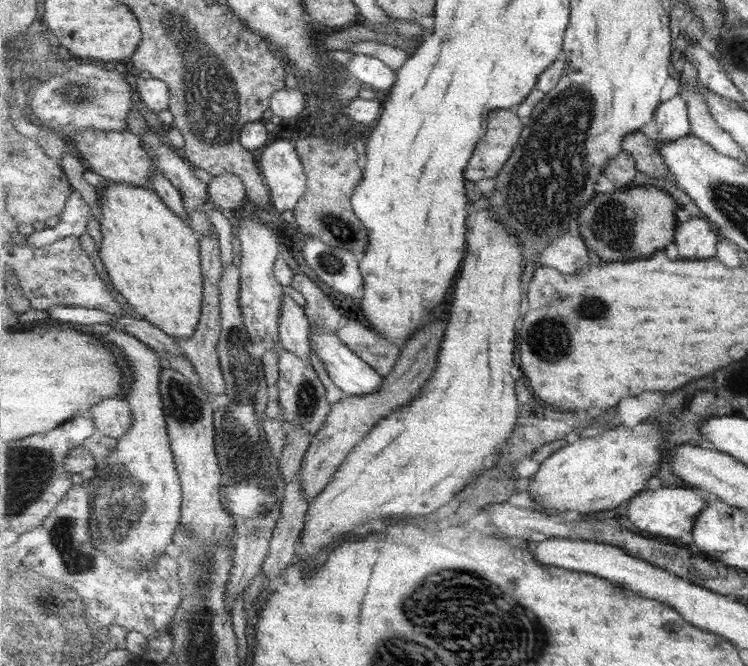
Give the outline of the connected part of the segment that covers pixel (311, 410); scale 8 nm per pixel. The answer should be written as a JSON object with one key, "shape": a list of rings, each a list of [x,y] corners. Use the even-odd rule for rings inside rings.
{"shape":[[[284,349],[278,365],[280,368],[280,379],[277,382],[278,404],[279,417],[283,420],[282,425],[287,422],[288,424],[300,424],[314,437],[322,429],[327,416],[332,411],[332,404],[328,401],[328,389],[317,374],[311,359],[305,360]]]}

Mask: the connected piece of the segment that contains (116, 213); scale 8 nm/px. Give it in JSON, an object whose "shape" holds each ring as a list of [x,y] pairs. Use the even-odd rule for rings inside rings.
{"shape":[[[108,182],[104,183],[99,189],[99,205],[103,217],[99,220],[100,232],[102,233],[102,242],[98,254],[110,278],[113,288],[116,289],[132,306],[133,310],[143,319],[156,324],[163,332],[173,336],[176,340],[189,340],[196,334],[197,325],[200,323],[202,315],[202,306],[204,299],[204,274],[202,272],[202,259],[200,253],[200,238],[197,236],[191,226],[188,225],[179,214],[173,211],[165,201],[161,200],[159,193],[152,188],[140,187],[129,183]]]}

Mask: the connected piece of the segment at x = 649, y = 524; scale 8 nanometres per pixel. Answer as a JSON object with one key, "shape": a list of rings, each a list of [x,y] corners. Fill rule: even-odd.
{"shape":[[[664,486],[660,490],[641,492],[633,497],[627,507],[627,516],[644,532],[659,534],[661,538],[677,540],[687,532],[693,532],[696,519],[708,506],[707,502],[695,495],[695,490]]]}

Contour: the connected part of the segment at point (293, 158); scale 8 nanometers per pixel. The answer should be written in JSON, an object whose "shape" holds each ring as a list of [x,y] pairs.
{"shape":[[[274,140],[261,155],[261,171],[264,181],[272,192],[271,204],[277,212],[293,211],[298,202],[308,191],[308,175],[305,172],[304,161],[297,152],[296,144],[291,140]]]}

